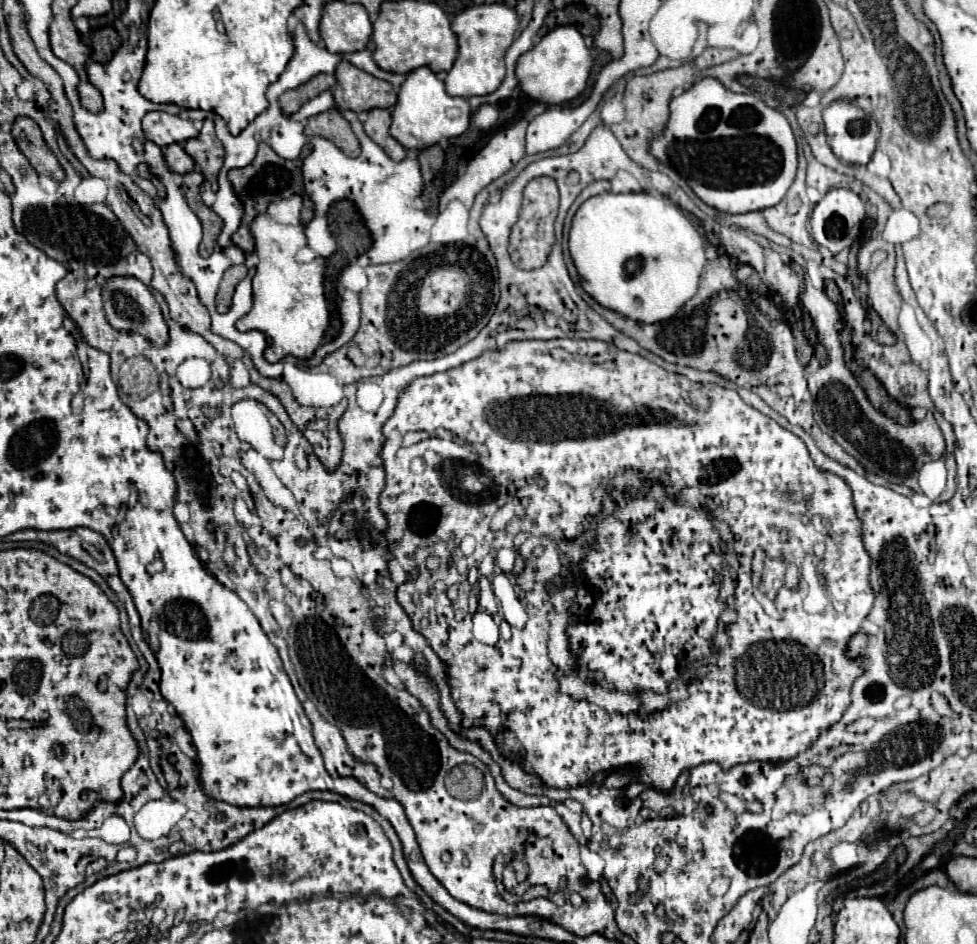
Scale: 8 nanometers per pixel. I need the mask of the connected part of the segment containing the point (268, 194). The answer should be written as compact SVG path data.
M262 142L256 158L252 160L252 164L248 164L244 168L230 170L228 178L234 186L234 190L238 192L240 200L244 202L244 218L242 218L242 224L240 224L238 232L234 234L234 244L238 248L242 248L244 252L254 250L254 238L252 238L252 232L250 232L250 224L256 218L256 214L260 210L264 210L264 206L268 206L268 202L276 202L280 198L290 198L292 194L302 194L302 198L304 198L304 208L302 208L304 224L308 224L314 216L314 204L308 196L304 196L306 192L304 192L304 182L302 182L302 158L296 158L296 160L280 158L268 144Z

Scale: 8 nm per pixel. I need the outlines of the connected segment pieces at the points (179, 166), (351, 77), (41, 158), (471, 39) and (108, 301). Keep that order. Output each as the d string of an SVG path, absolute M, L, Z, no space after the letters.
M180 144L166 146L164 158L168 162L168 168L176 174L188 174L194 170L194 160L184 152L184 148Z
M346 60L338 64L336 80L338 84L332 92L342 110L368 112L374 108L392 108L396 104L396 92L386 80L374 78Z
M18 118L12 128L12 136L16 138L16 144L20 146L22 154L36 166L36 172L42 176L50 176L54 180L64 180L64 170L52 150L46 146L42 132L38 124L30 118Z
M502 2L472 6L456 16L452 28L458 34L460 54L446 76L448 94L462 98L484 96L484 94L492 94L502 84L506 74L504 54L516 36L518 18L520 18L518 12Z
M122 276L110 278L104 284L102 296L104 296L106 318L116 330L120 330L120 332L136 332L136 334L148 338L156 346L164 346L168 342L168 326L166 326L166 322L162 318L160 306L156 302L156 298L152 296L152 292L140 280L130 278L130 276L128 278L122 278Z

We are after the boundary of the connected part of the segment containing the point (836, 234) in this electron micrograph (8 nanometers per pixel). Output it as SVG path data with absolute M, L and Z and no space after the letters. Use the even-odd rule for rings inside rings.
M834 188L812 210L812 216L810 216L812 238L818 242L818 246L824 246L832 254L838 254L840 250L850 248L854 244L854 240L860 234L860 226L862 226L864 216L866 216L864 202L860 200L858 194L854 194L848 188Z

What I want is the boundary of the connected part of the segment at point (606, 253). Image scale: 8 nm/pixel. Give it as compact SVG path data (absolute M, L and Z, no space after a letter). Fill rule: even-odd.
M604 192L588 198L572 218L568 248L584 292L604 308L642 324L672 318L698 292L698 282L706 266L704 242L690 220L666 196L648 192Z

